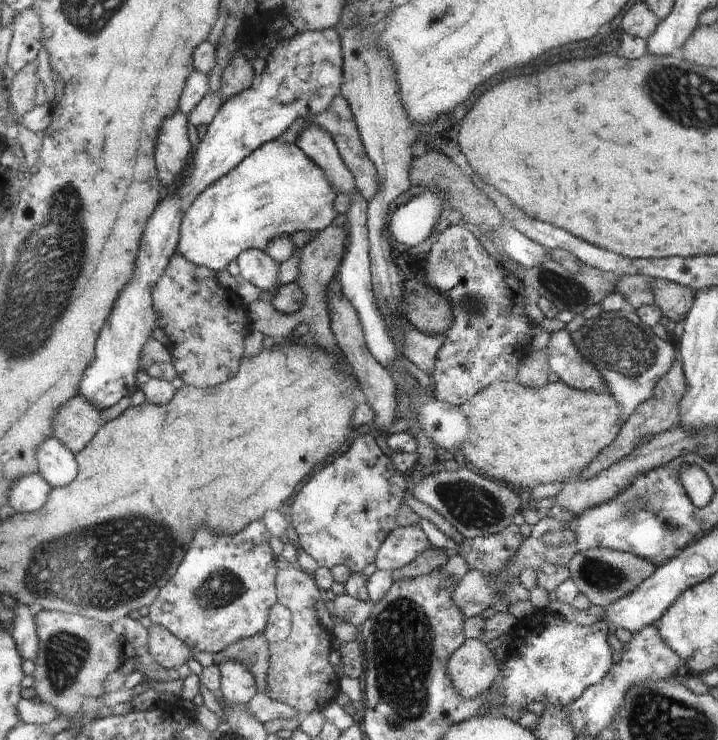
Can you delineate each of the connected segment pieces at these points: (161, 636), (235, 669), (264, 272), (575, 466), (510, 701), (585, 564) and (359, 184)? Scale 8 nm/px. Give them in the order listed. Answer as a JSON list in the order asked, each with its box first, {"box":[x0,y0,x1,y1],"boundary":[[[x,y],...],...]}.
[{"box":[150,624,194,669],"boundary":[[[156,624],[150,627],[150,650],[154,660],[167,669],[178,669],[194,657],[190,646],[171,629]]]},{"box":[220,660,257,704],"boundary":[[[236,660],[220,662],[220,695],[230,704],[247,704],[257,693],[254,676]]]},{"box":[236,249,280,292],"boundary":[[[258,249],[243,251],[236,262],[240,268],[239,278],[266,292],[276,291],[279,288],[280,284],[277,283],[279,264],[265,251]]]},{"box":[457,380,623,492],"boundary":[[[516,380],[499,381],[483,388],[474,398],[459,407],[470,425],[470,433],[457,452],[459,458],[466,458],[466,462],[476,466],[482,476],[506,483],[519,492],[558,480],[577,480],[599,452],[615,442],[623,424],[620,420],[619,401],[610,392],[583,391],[562,381],[549,382],[540,388],[526,387]]]},{"box":[488,609,612,722],"boundary":[[[545,609],[517,619],[512,632],[525,632],[526,656],[520,654],[520,648],[510,650],[510,658],[504,662],[504,669],[491,686],[492,692],[488,692],[489,711],[494,710],[518,722],[531,702],[564,707],[578,700],[582,692],[598,684],[612,666],[612,650],[606,642],[608,628],[604,620],[592,626],[580,625]]]},{"box":[569,548,657,607],"boundary":[[[592,548],[588,552],[580,552],[573,559],[569,568],[569,577],[574,580],[580,593],[588,597],[592,605],[605,607],[619,598],[636,590],[646,578],[650,578],[657,569],[650,560],[644,560],[640,556],[605,548]]]},{"box":[301,97,379,202],"boundary":[[[344,97],[335,99],[331,103],[331,107],[326,112],[321,112],[316,116],[309,116],[304,118],[301,126],[308,124],[316,124],[316,126],[324,129],[324,132],[328,132],[335,140],[335,144],[338,146],[340,156],[344,161],[344,164],[348,167],[348,170],[352,173],[355,178],[355,185],[358,192],[362,195],[362,198],[366,202],[370,202],[374,195],[379,190],[379,176],[377,174],[374,163],[368,158],[364,145],[362,144],[358,127],[353,117],[353,112],[349,107],[349,103]]]}]

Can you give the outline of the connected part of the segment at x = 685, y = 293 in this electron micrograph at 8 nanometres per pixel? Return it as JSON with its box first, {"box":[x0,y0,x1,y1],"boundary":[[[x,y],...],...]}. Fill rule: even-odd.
{"box":[651,279,695,324],"boundary":[[[651,279],[655,292],[654,302],[662,315],[676,324],[686,319],[691,307],[694,306],[695,291],[669,280]]]}

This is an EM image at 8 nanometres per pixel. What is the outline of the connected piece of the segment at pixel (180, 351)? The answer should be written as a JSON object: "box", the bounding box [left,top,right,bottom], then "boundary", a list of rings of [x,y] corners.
{"box":[155,254,250,388],"boundary":[[[184,254],[172,258],[168,270],[155,288],[159,326],[164,329],[174,356],[179,384],[214,388],[232,378],[242,366],[244,338],[250,332],[250,318],[240,295],[218,286],[212,270],[188,260]]]}

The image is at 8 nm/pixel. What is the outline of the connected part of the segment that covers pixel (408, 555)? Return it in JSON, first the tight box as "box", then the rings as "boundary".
{"box":[376,526,429,573],"boundary":[[[420,526],[395,528],[378,549],[376,568],[388,573],[394,572],[428,552],[429,546],[428,538]]]}

